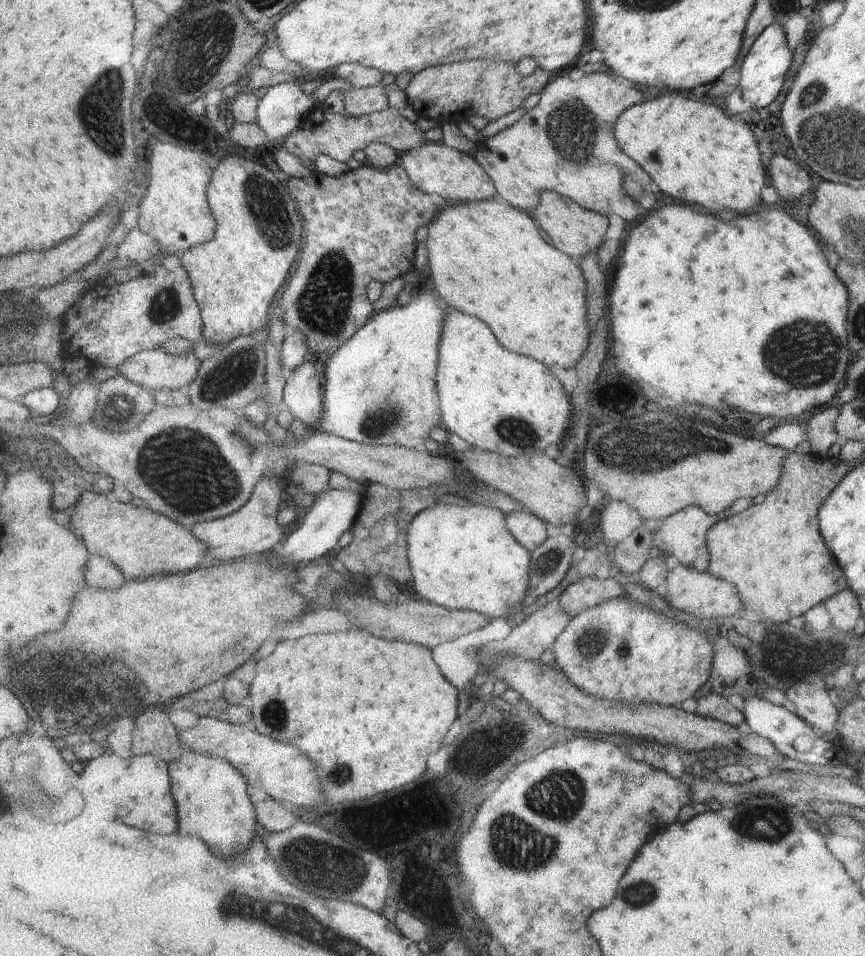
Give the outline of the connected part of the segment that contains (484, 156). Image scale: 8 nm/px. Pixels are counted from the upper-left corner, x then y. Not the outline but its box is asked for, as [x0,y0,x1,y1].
[475,73,657,222]

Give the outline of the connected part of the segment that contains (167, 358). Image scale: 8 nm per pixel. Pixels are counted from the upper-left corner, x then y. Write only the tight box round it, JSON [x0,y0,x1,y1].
[117,348,201,395]

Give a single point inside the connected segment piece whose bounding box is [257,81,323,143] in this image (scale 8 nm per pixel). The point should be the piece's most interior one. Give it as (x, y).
(282, 110)

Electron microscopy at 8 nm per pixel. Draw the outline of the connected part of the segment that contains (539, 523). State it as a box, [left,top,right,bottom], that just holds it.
[505,508,549,552]

